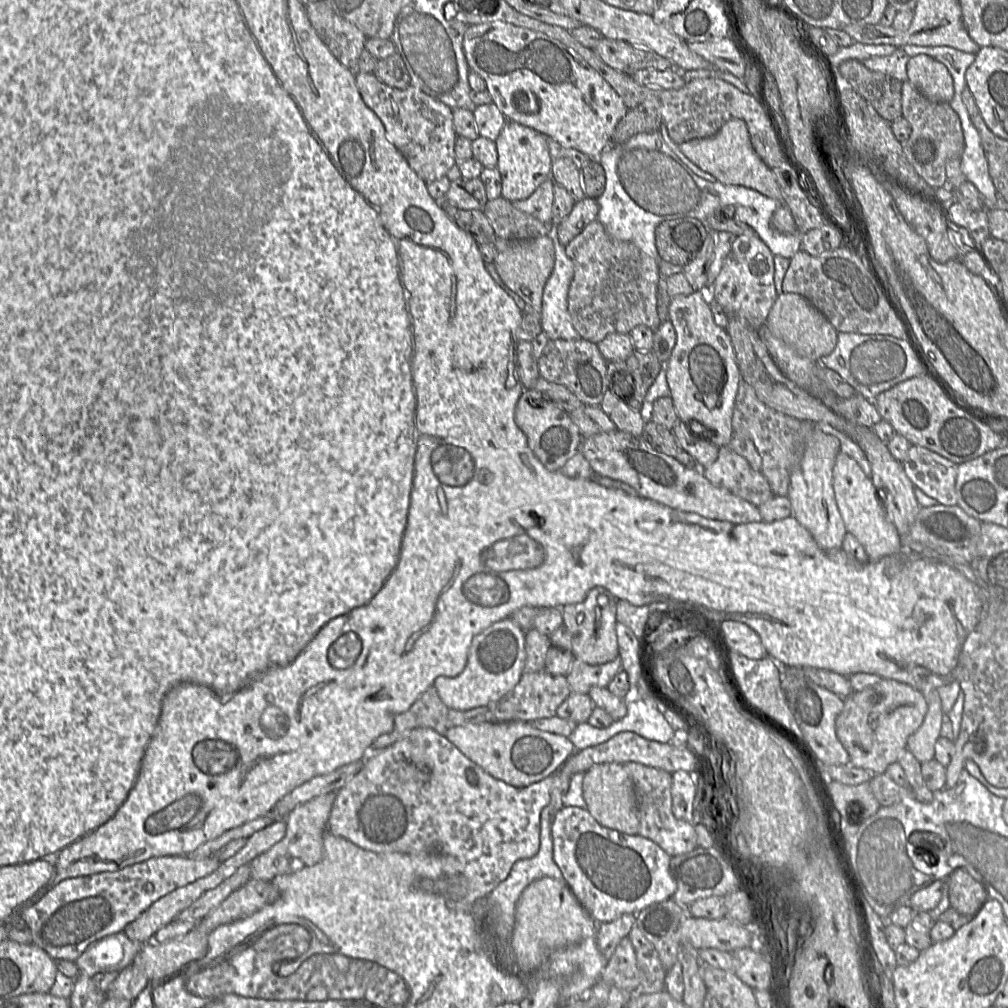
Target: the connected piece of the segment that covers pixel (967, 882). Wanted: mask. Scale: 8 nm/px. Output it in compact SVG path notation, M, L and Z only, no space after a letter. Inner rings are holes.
M958 868L948 877L950 907L958 913L975 916L984 903L982 884L967 869Z

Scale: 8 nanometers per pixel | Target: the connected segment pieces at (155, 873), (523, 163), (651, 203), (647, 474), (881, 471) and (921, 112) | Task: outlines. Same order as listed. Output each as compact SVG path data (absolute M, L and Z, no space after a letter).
M186 855L156 856L117 871L68 878L50 888L36 902L23 909L19 916L30 928L31 943L54 960L75 961L92 943L123 931L126 925L139 917L153 902L179 887L209 875L220 863L213 855L204 858Z
M507 119L499 136L495 140L498 152L497 169L501 175L502 194L508 201L525 200L551 177L552 157L547 137L541 133Z
M659 131L639 133L622 144L610 144L598 157L606 176L604 192L597 199L599 213L597 219L603 224L607 233L616 240L634 243L641 251L656 260L662 276L670 277L682 273L684 266L678 266L662 260L655 244L655 229L665 220L693 217L706 225L706 219L713 213L727 213L728 206L734 208L734 218L751 226L759 238L768 246L774 256L791 259L801 250L800 233L786 234L772 229L770 225L773 213L782 204L760 192L740 186L728 185L718 180L707 181L697 176L664 142Z
M615 430L582 439L579 451L596 473L628 484L638 494L670 508L733 524L762 522L753 504L710 483L696 467L686 467L653 448L643 436Z
M848 422L846 435L864 452L872 470L870 480L877 490L886 515L895 526L898 534L903 537L907 534L921 506L915 497L915 487L905 474L902 463L891 455L887 445L879 439L872 428Z
M909 81L902 86L902 117L911 126L911 134L903 151L915 171L932 188L947 185L945 165L949 159L960 159L964 151L964 136L958 114L949 103L932 102L925 98Z

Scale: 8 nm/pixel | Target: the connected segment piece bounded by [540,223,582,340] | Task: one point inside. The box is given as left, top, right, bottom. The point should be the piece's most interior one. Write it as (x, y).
(556, 322)

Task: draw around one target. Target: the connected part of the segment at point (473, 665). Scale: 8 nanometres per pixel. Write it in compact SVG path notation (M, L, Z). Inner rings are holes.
M510 617L495 622L476 635L464 670L456 677L438 676L433 686L449 708L470 710L486 706L509 693L519 682L525 664L525 631Z

